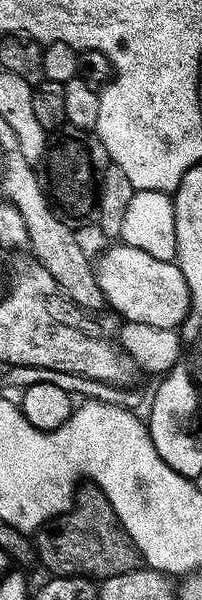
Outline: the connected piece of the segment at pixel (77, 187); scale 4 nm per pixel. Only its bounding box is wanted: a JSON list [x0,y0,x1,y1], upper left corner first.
[39,128,110,226]

